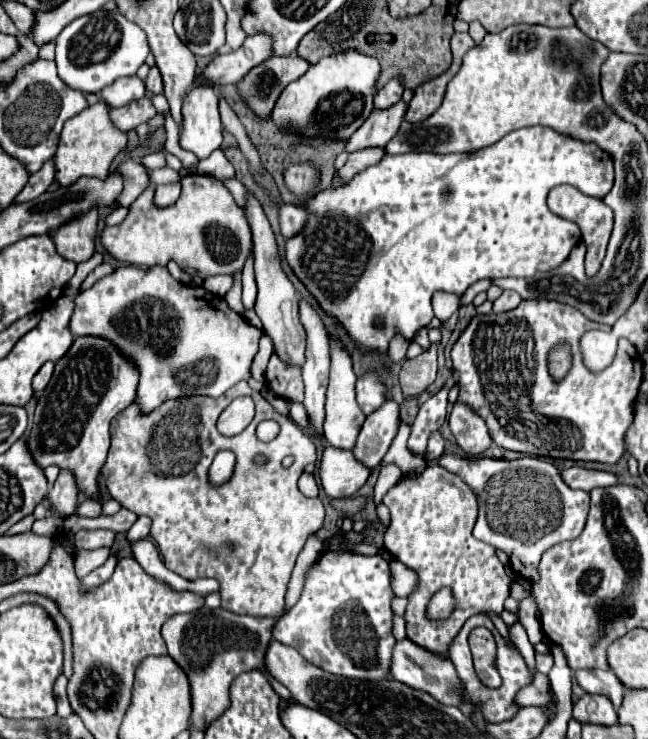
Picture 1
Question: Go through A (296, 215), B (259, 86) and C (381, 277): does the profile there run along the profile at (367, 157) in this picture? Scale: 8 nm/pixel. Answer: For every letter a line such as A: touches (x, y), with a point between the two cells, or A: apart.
A: apart
B: apart
C: touches (367, 167)

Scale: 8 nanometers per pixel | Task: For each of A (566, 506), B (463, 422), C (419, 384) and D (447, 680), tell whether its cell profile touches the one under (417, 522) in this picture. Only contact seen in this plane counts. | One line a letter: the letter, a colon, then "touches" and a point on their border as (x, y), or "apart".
A: touches (476, 502)
B: apart
C: apart
D: touches (425, 647)

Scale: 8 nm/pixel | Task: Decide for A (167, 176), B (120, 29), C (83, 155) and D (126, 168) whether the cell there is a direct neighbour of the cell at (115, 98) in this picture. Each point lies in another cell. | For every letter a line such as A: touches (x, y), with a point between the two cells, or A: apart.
A: apart
B: touches (114, 81)
C: touches (105, 103)
D: apart

